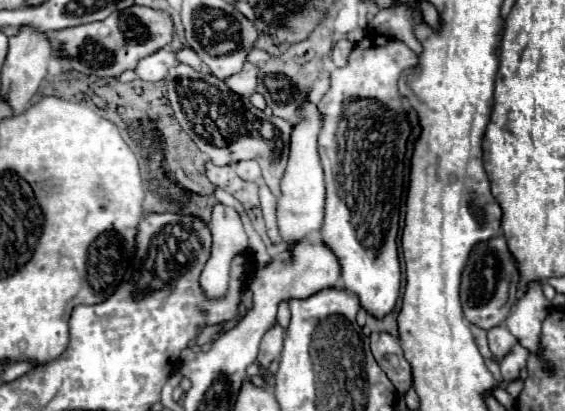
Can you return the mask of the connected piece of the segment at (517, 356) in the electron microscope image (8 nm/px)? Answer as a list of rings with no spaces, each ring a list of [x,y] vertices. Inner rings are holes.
[[[515,344],[515,348],[499,362],[499,366],[501,366],[501,376],[505,378],[505,380],[517,380],[519,378],[519,372],[525,368],[525,364],[527,364],[527,358],[529,358],[529,352],[523,348],[523,346],[519,346],[519,344]]]

